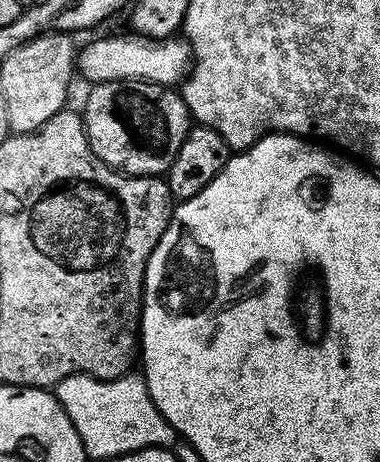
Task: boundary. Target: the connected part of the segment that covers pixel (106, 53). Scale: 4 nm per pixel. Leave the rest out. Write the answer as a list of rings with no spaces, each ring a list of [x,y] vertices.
[[[136,33],[109,35],[106,39],[93,39],[75,55],[75,67],[86,79],[86,84],[146,79],[149,83],[161,83],[165,87],[180,84],[191,70],[191,52],[188,42],[181,37],[146,39]]]

